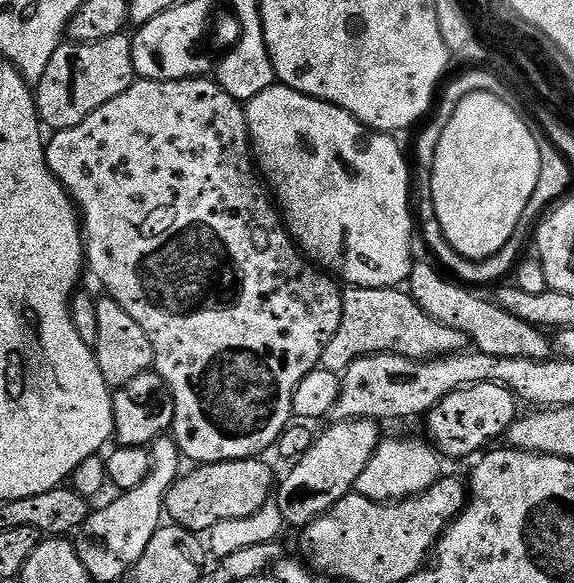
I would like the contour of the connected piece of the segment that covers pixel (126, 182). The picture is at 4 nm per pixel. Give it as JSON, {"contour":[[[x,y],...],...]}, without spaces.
{"contour":[[[139,78],[129,86],[129,90],[125,90],[125,94],[117,94],[113,102],[105,102],[105,106],[93,110],[93,114],[89,114],[85,122],[55,132],[52,137],[45,144],[47,168],[62,182],[79,210],[86,267],[107,287],[106,295],[115,300],[117,306],[121,306],[121,310],[125,310],[125,314],[129,314],[129,318],[133,318],[133,322],[141,326],[141,330],[145,330],[155,351],[154,371],[171,388],[171,397],[175,403],[173,439],[180,453],[186,459],[188,456],[195,460],[191,462],[196,465],[201,465],[259,458],[264,455],[266,448],[274,449],[278,445],[280,434],[292,423],[291,403],[301,378],[320,367],[325,346],[329,346],[333,334],[337,334],[337,326],[341,326],[343,294],[340,285],[330,275],[320,271],[299,251],[269,192],[267,197],[267,192],[263,189],[264,181],[253,163],[251,135],[247,133],[244,105],[234,100],[211,78]]]}

